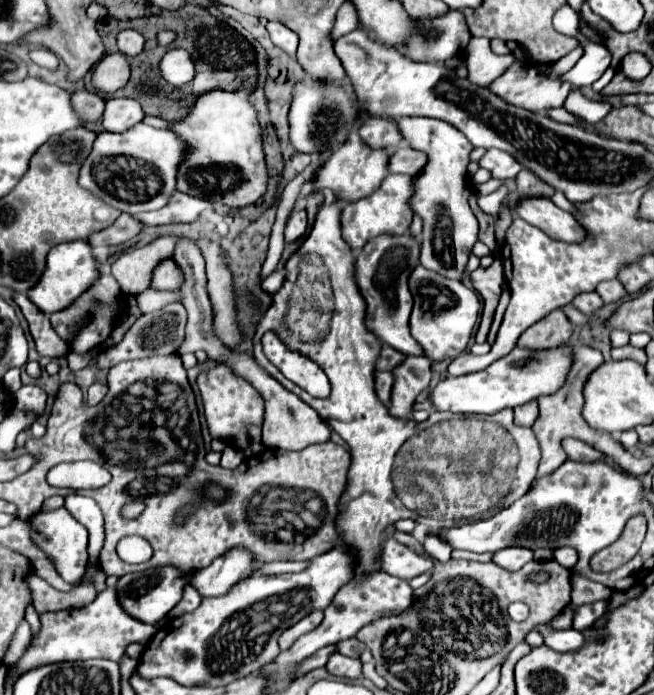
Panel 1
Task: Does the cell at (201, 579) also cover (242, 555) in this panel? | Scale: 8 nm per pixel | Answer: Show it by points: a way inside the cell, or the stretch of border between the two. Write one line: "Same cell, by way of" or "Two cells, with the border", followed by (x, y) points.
Same cell, by way of (208, 588)

